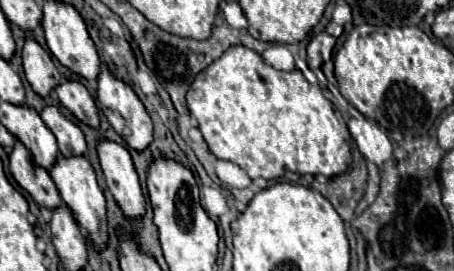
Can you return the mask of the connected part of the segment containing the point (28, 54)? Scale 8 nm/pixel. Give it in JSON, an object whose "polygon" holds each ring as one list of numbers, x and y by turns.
{"polygon":[[26,38,24,42,22,62,24,62,26,80,40,96,48,96,50,90,54,90,54,86,60,82,60,72,52,56,32,38]]}

